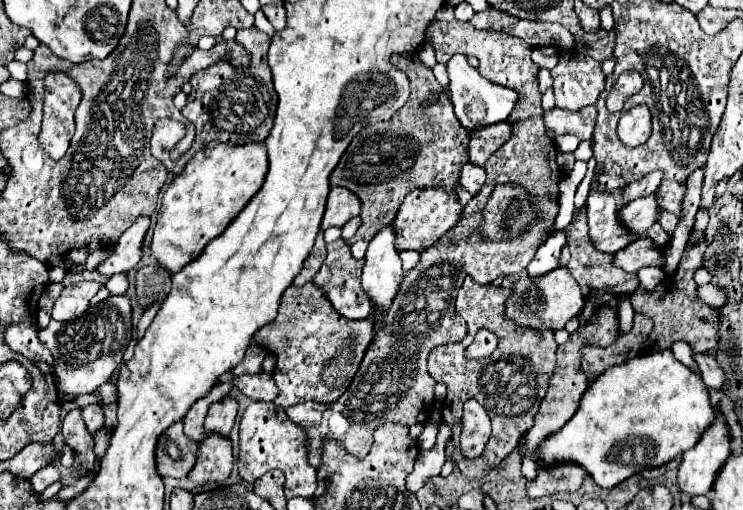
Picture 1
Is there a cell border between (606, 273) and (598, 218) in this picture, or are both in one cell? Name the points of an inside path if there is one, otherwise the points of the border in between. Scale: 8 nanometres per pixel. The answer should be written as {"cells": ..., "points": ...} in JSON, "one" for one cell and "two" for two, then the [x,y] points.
{"cells":"two","points":[[585,206],[589,228],[589,239],[591,240],[593,247],[597,251],[600,251],[601,253],[612,254]]}

